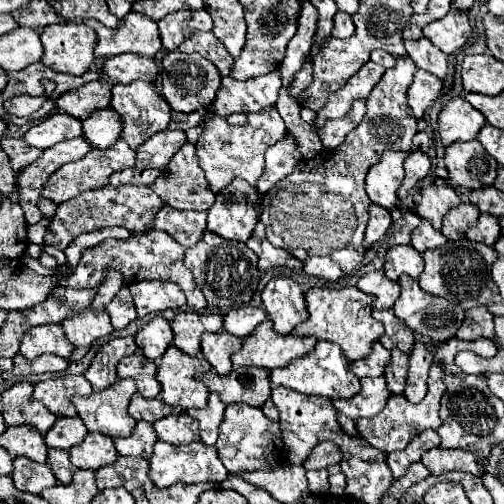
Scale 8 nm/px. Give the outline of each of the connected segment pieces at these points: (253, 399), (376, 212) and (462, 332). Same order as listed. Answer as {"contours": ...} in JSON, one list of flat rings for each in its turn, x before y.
{"contours":[[[238,367,228,375,208,371,202,375,202,381,206,381,210,393,216,391,226,405,244,401,252,407,260,407,272,391,270,371,262,367]],[[370,205,370,221,368,221,368,227,364,231,364,237,366,237,366,243,372,245,380,239,384,239,388,227,392,225,392,219,390,219,390,211,380,207,380,205]],[[482,305,466,311,464,323,462,323,460,329,456,331,456,339,474,341,478,335,484,335,484,337,488,337,488,339,496,339,492,313,490,313,486,307,482,307]]]}

